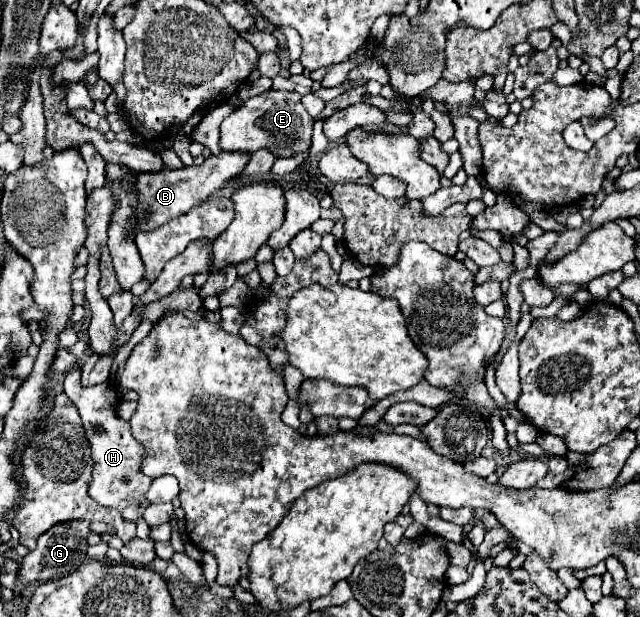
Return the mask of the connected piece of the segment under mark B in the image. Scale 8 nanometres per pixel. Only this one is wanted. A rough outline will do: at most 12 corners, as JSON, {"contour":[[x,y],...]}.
{"contour":[[211,154],[201,166],[139,174],[149,230],[187,214],[251,154]]}

